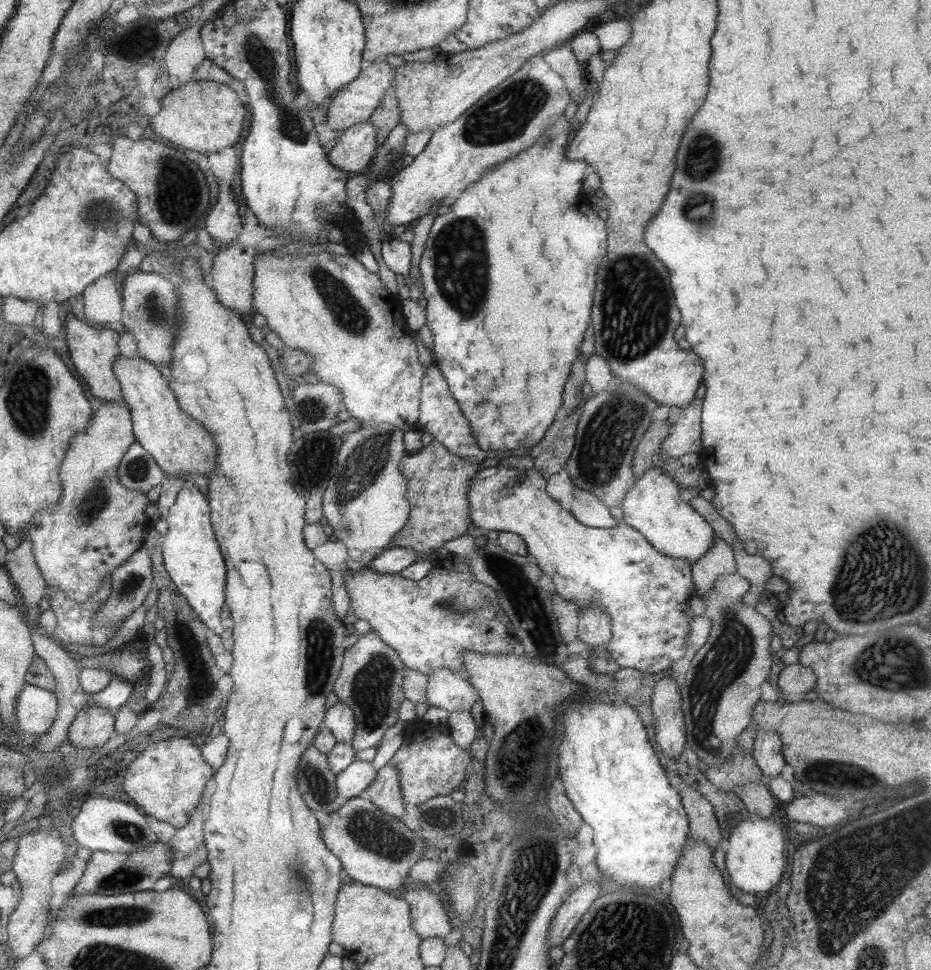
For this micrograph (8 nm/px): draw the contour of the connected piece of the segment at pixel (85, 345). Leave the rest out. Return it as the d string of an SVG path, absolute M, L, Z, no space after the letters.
M68 313L66 319L67 344L71 354L71 361L76 366L78 373L90 387L90 392L104 401L124 401L121 394L120 382L114 374L114 361L120 357L118 339L120 333L108 326L92 326L86 321L76 319L72 313Z

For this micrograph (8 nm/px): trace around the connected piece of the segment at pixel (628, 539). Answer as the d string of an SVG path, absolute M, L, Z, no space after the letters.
M482 467L470 483L467 498L470 502L472 523L481 529L511 532L524 539L528 554L536 558L539 568L554 582L558 594L574 603L580 612L586 605L600 605L600 611L608 613L611 619L612 639L605 647L605 655L621 669L634 669L638 673L662 674L671 671L672 665L689 655L687 632L693 618L687 614L688 600L694 595L692 563L660 553L646 540L644 535L624 522L612 528L584 526L574 515L564 510L547 493L547 479L533 469L518 467Z

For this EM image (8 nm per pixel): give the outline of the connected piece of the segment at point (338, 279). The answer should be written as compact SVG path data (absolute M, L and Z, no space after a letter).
M273 250L266 251L262 255L255 255L254 268L256 274L253 281L253 304L255 312L262 314L267 320L265 330L274 330L282 339L284 345L306 351L312 357L312 366L310 372L315 374L318 380L328 383L340 390L342 401L345 408L350 412L350 418L354 417L360 420L360 426L376 426L382 423L394 425L405 434L411 428L415 428L419 422L419 408L421 404L421 382L425 375L426 368L419 362L419 354L415 343L412 341L413 332L407 326L405 318L402 315L401 300L393 296L382 284L380 276L372 273L362 266L353 255L337 255L321 252L320 254L298 253L292 256L292 259L284 261L282 256L276 255Z

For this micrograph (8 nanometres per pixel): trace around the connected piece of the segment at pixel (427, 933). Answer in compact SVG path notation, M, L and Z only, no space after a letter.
M409 886L405 902L410 906L412 929L420 939L444 937L453 931L448 910L439 889L435 887Z

